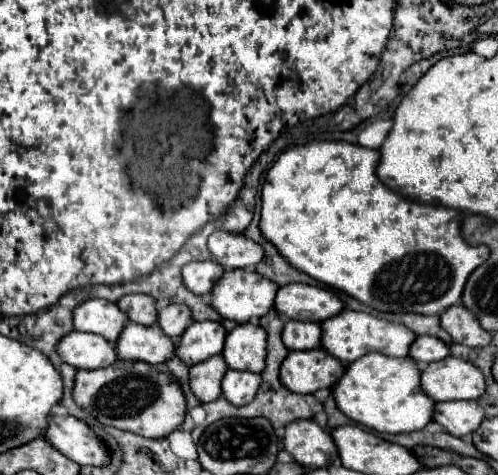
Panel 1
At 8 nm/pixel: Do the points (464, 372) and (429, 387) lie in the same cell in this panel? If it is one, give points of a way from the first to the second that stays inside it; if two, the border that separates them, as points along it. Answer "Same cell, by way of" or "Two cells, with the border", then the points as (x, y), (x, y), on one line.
Same cell, by way of (434, 376)

